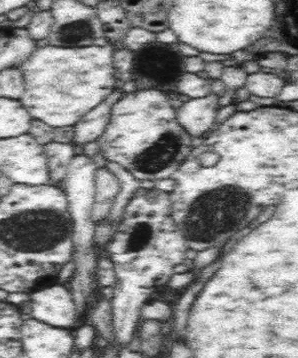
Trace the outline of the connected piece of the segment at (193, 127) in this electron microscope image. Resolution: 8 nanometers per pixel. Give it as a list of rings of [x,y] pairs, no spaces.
[[[211,92],[209,96],[194,98],[177,108],[177,122],[192,136],[204,136],[215,127],[215,119],[220,109],[219,94]]]

